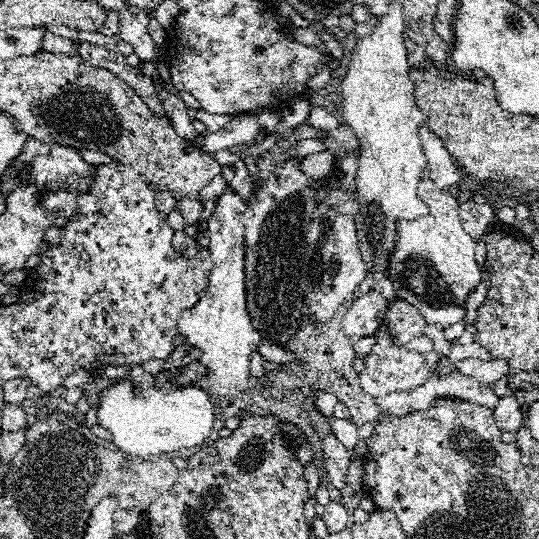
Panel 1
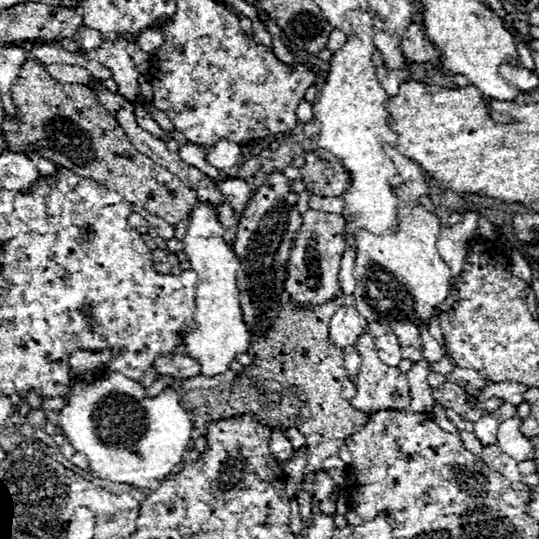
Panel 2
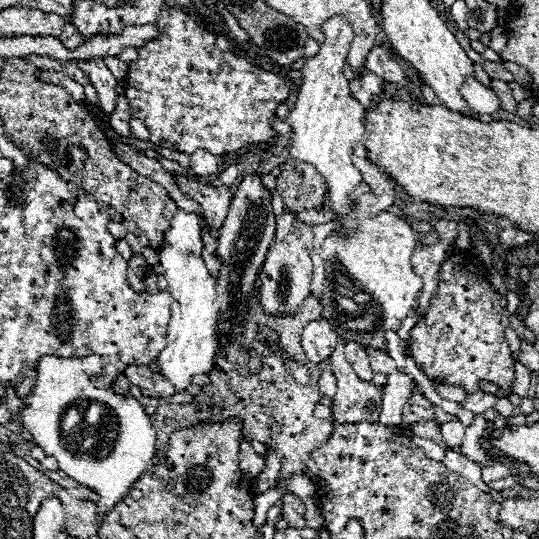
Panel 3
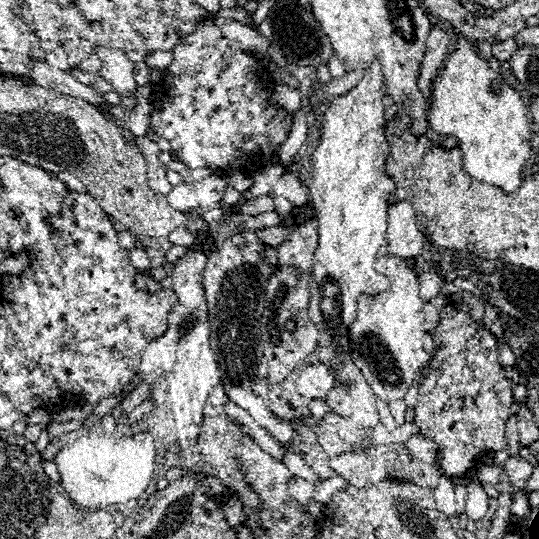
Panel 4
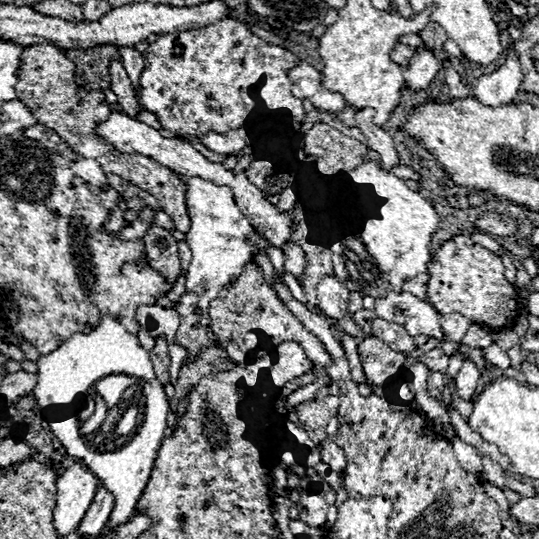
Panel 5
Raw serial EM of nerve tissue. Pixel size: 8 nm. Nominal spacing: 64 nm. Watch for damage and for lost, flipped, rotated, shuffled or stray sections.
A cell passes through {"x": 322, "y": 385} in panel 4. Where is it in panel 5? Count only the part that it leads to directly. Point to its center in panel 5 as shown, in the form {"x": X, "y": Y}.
{"x": 332, "y": 296}

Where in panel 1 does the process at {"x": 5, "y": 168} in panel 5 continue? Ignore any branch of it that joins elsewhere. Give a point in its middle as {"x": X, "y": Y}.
{"x": 109, "y": 289}

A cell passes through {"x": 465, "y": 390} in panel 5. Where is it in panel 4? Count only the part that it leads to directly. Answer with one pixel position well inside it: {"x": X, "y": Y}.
{"x": 445, "y": 497}

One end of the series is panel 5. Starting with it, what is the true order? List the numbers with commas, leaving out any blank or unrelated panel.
5, 3, 2, 1, 4

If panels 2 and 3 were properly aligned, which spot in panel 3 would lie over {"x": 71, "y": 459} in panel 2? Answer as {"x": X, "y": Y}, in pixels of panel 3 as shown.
{"x": 40, "y": 458}

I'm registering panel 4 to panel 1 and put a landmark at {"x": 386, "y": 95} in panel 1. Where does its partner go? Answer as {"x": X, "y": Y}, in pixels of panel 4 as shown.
{"x": 357, "y": 163}

